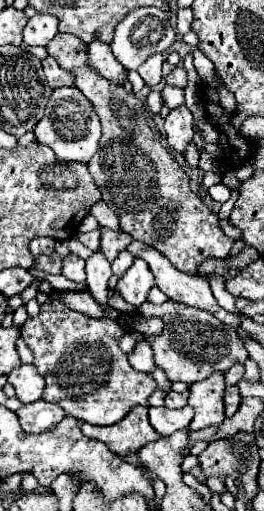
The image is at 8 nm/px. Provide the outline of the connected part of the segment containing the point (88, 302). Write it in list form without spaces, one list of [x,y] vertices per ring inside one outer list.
[[[52,291],[52,295],[58,295],[62,299],[62,303],[68,309],[72,309],[72,311],[84,313],[84,315],[94,317],[94,319],[104,317],[104,309],[94,301],[94,297],[88,291],[78,291],[78,293],[58,293],[58,291]]]

